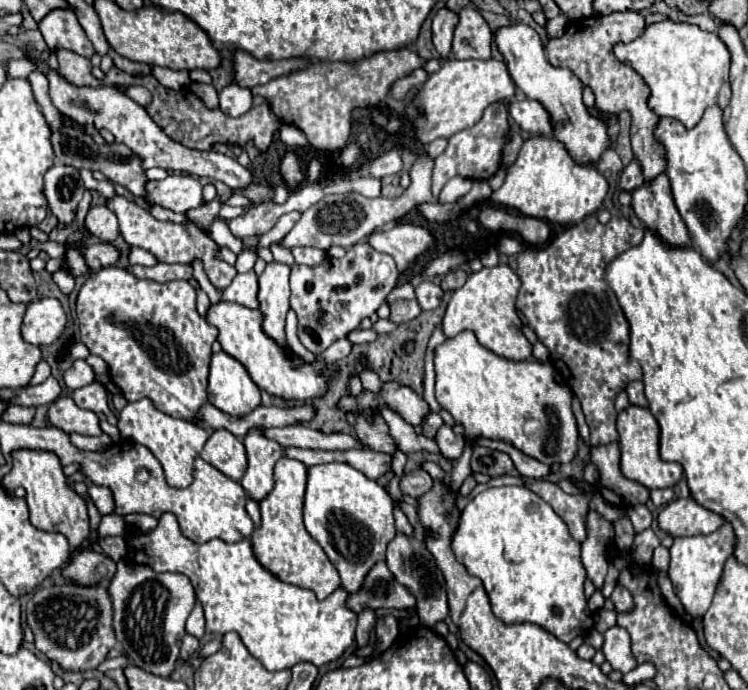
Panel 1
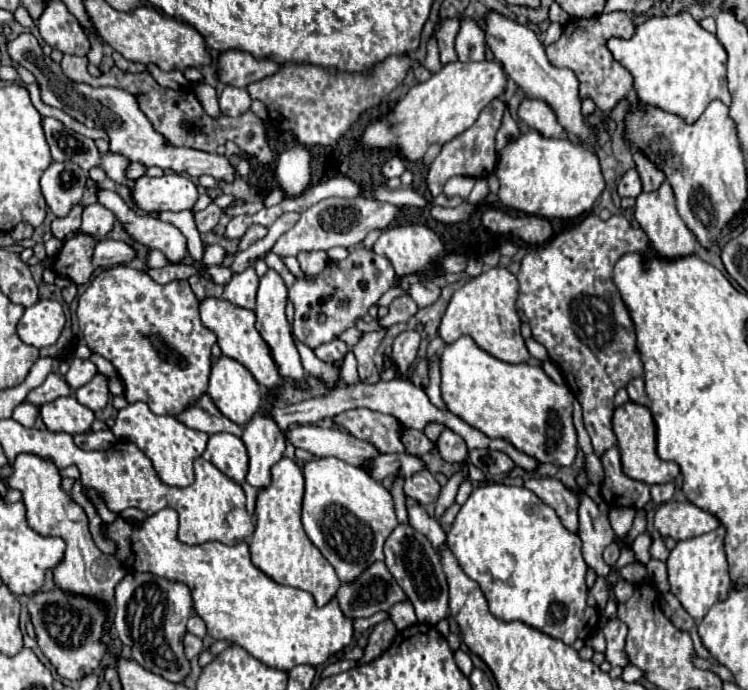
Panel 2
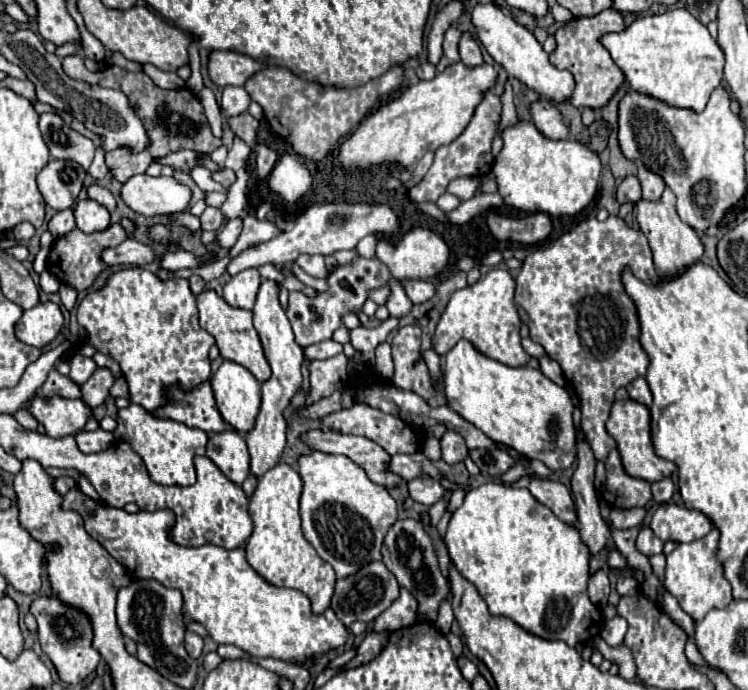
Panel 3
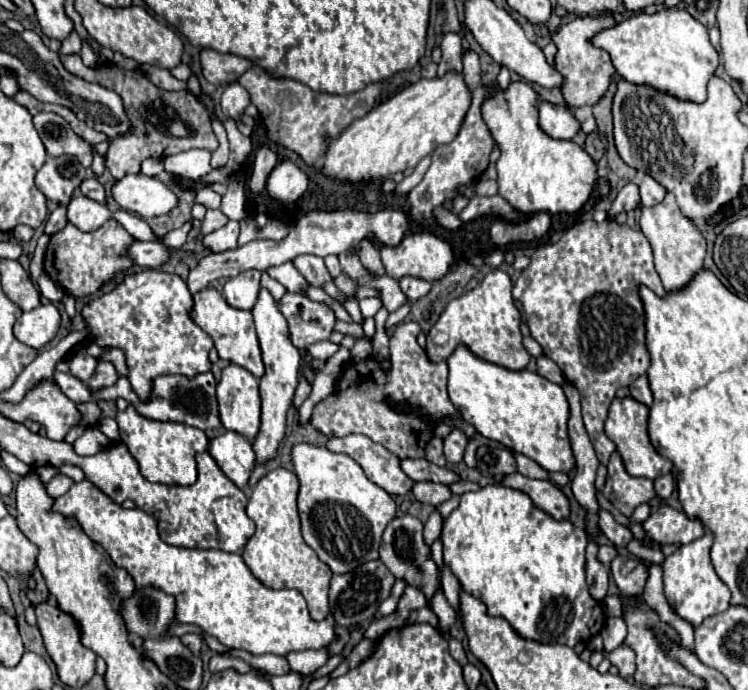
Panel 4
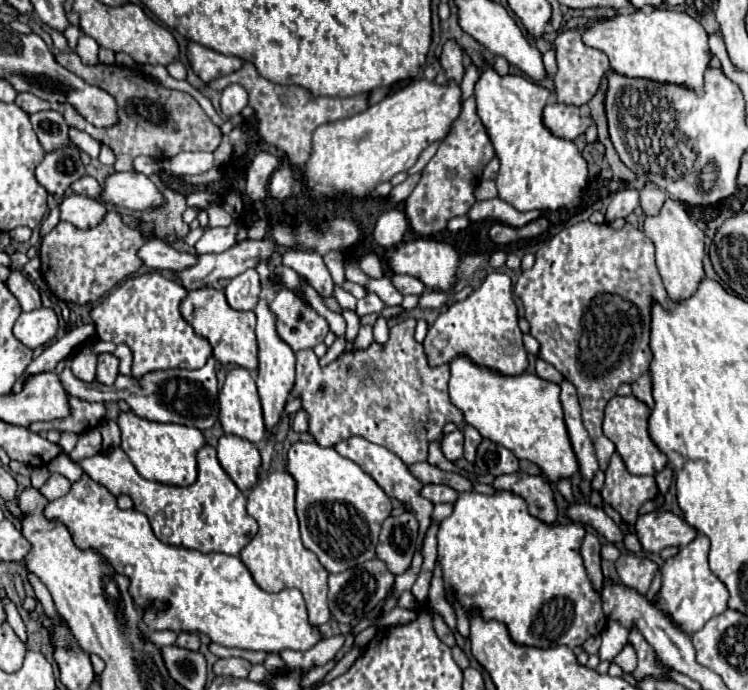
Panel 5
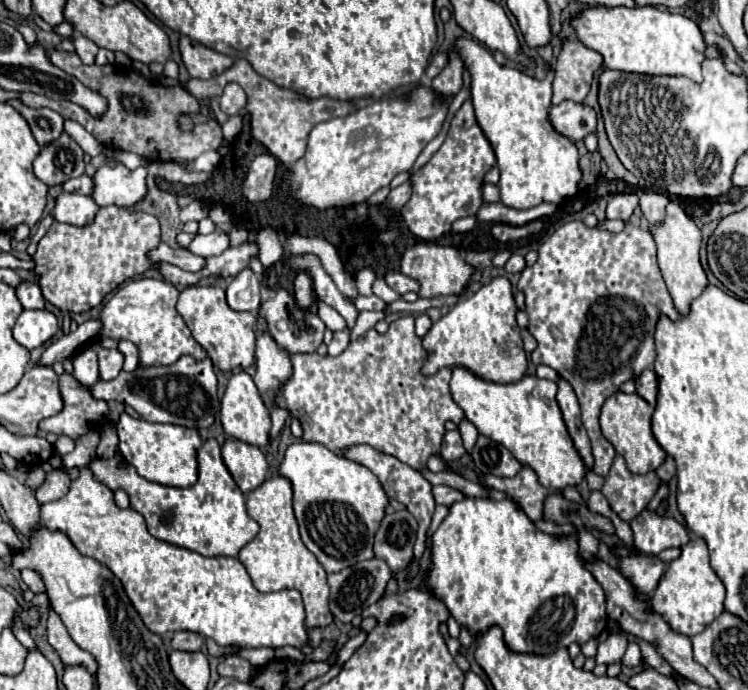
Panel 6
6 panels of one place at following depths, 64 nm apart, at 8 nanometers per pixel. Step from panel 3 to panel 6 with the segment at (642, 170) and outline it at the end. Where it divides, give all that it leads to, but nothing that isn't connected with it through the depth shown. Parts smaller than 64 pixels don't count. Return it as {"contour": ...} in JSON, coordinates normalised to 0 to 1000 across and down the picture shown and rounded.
{"contour":[[[864,275],[856,281],[856,301],[858,301],[858,307],[869,325],[874,325],[877,319],[888,319],[890,296],[893,296],[890,281],[882,281],[874,275]]]}

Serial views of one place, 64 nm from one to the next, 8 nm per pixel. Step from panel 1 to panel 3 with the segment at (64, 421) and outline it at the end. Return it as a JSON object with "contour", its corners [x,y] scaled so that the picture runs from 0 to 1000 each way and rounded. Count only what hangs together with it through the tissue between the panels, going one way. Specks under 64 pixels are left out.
{"contour":[[[72,574],[70,580],[43,577],[37,594],[53,614],[59,614],[61,629],[70,635],[107,626],[123,603],[123,594],[110,580],[91,580],[80,574]]]}

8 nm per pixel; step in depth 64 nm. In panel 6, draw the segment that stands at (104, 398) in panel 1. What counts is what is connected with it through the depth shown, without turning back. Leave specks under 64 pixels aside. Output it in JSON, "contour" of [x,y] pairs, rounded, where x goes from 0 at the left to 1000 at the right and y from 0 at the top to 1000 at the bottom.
{"contour":[[[131,504],[131,528],[134,528],[134,551],[152,551],[163,536],[166,516],[155,507]]]}

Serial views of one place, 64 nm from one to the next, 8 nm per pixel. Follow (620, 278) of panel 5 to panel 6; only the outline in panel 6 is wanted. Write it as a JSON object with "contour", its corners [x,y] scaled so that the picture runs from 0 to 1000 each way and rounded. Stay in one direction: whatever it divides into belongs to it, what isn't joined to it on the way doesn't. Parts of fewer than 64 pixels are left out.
{"contour":[[[759,322],[727,354],[722,354],[719,377],[714,386],[698,391],[693,420],[703,429],[703,452],[709,464],[706,478],[719,493],[719,504],[711,510],[711,525],[743,533],[743,539],[765,557],[778,591],[778,614],[791,641],[791,655],[797,664],[794,684],[810,690],[824,655],[802,626],[802,591],[832,554],[850,551],[856,539],[872,530],[877,519],[877,458],[882,458],[882,452],[898,458],[898,464],[906,458],[877,383],[877,351],[866,333],[856,333],[845,325],[837,325],[832,336],[818,339],[813,333],[786,330],[781,322]]]}

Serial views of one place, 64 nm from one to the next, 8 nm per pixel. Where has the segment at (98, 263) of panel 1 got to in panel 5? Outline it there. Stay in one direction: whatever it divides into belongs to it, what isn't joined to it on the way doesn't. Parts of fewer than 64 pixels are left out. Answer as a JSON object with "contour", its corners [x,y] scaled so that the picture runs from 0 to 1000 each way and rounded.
{"contour":[[[201,348],[184,362],[184,374],[193,386],[206,391],[243,391],[262,383],[262,371],[238,365],[217,348]]]}

